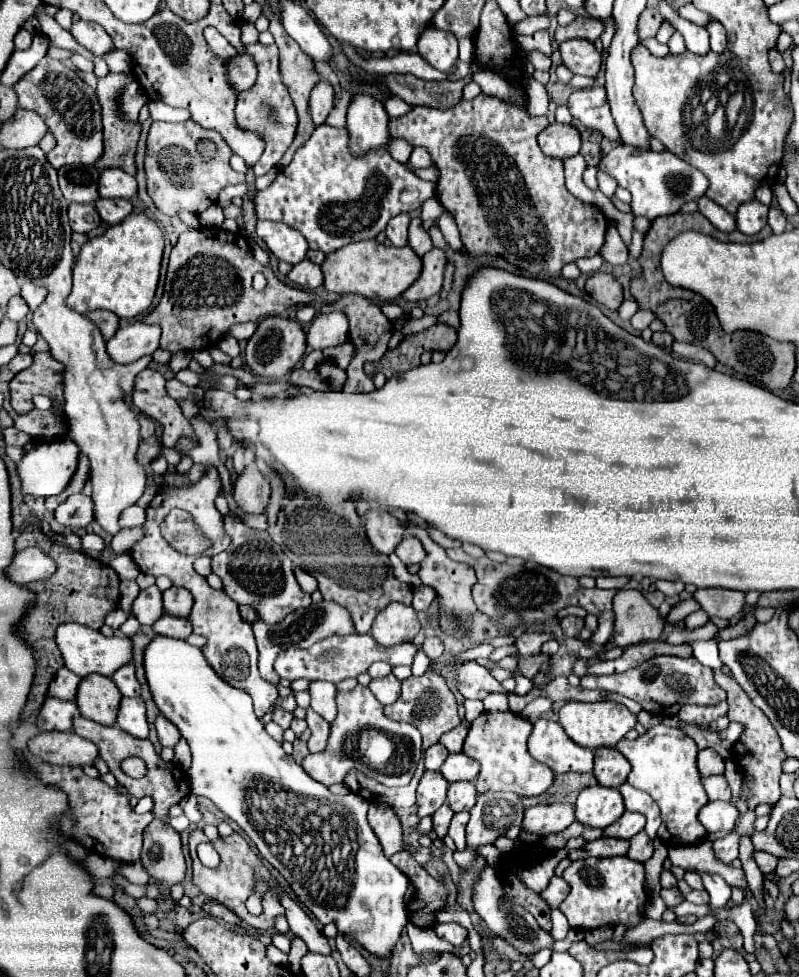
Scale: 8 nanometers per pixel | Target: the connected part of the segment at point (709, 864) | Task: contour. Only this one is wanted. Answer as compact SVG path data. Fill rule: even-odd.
M709 839L695 843L695 845L670 845L668 846L668 858L673 865L682 867L686 871L721 875L731 887L742 889L744 894L748 887L743 869L735 869L723 863L715 855L713 843Z

